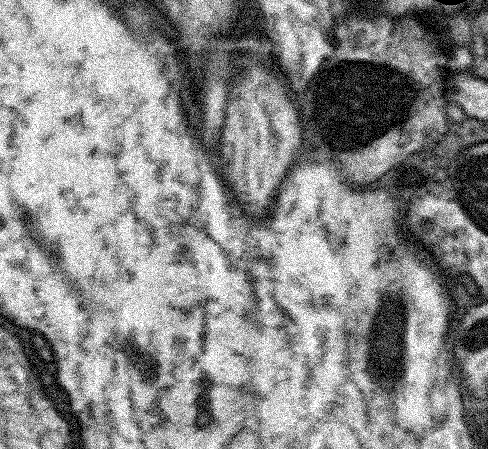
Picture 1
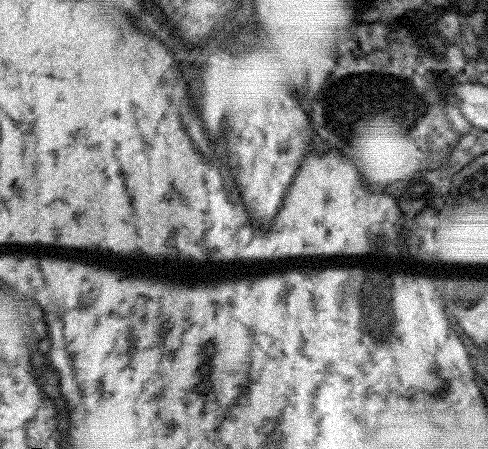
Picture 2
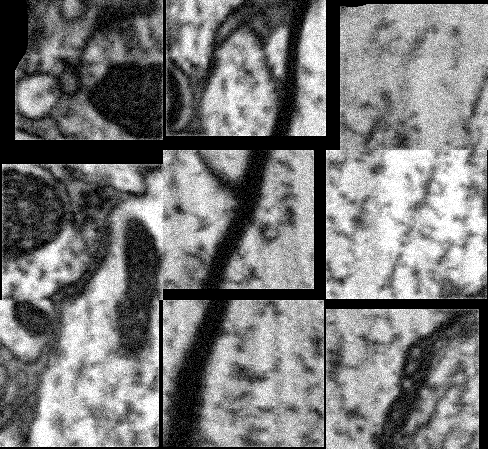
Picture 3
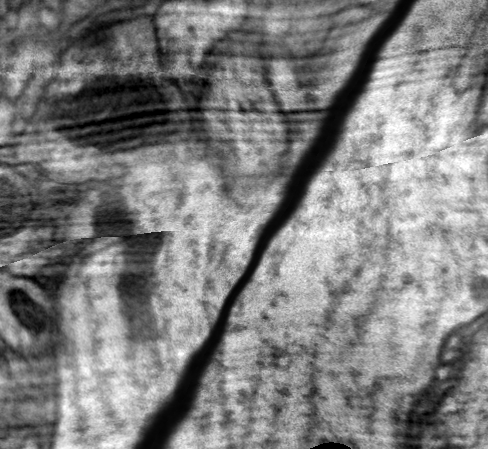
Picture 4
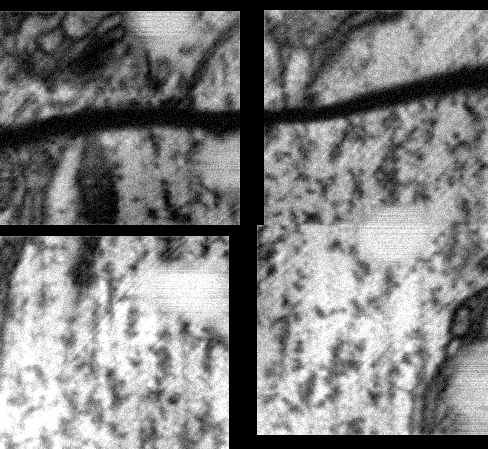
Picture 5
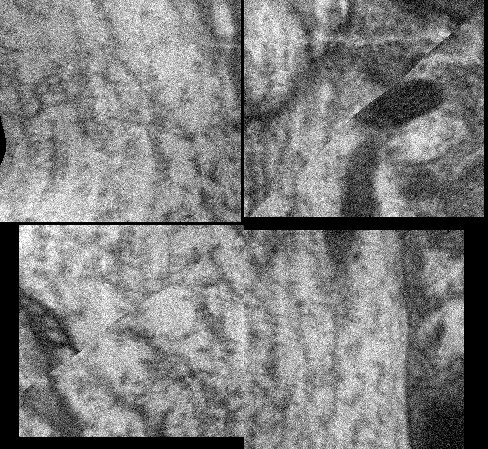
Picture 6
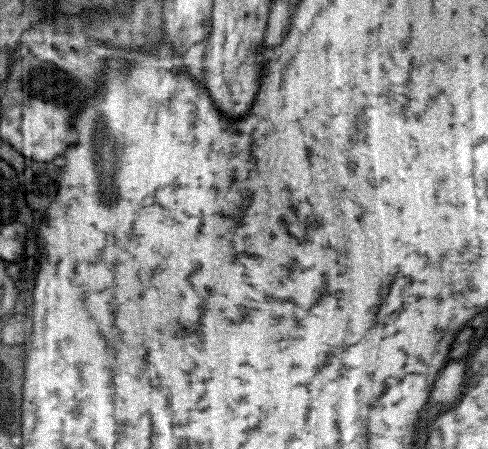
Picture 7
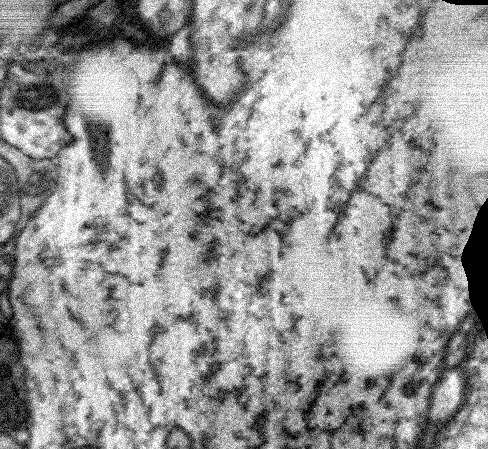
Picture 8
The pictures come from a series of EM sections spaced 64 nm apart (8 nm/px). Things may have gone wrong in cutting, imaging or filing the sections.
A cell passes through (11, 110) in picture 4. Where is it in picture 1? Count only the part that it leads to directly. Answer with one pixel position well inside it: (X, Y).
(478, 98)

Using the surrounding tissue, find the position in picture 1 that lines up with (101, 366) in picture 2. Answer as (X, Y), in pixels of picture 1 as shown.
(105, 391)

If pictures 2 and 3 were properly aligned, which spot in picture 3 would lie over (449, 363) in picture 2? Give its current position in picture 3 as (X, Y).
(62, 391)

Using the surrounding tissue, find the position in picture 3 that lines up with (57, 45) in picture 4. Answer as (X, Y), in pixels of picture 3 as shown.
(83, 31)

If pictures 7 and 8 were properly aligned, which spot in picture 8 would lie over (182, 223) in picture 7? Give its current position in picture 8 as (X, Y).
(181, 228)

